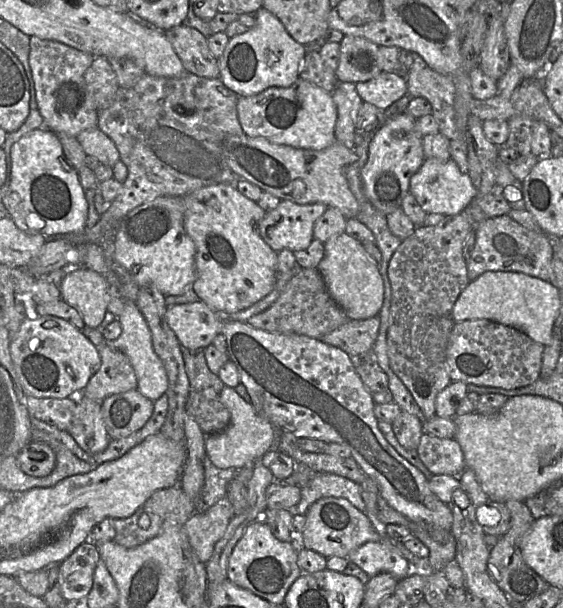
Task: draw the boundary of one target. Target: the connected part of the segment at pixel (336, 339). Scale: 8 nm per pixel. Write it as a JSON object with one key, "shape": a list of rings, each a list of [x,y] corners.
{"shape":[[[379,314],[369,319],[350,319],[321,341],[344,350],[350,357],[367,356],[373,350],[379,327]]]}

